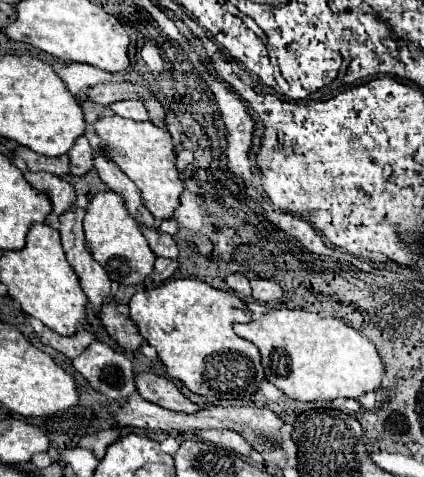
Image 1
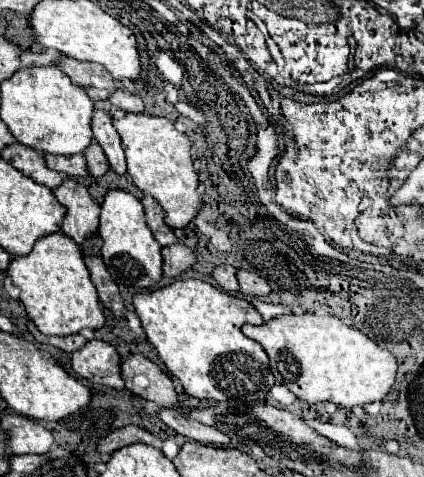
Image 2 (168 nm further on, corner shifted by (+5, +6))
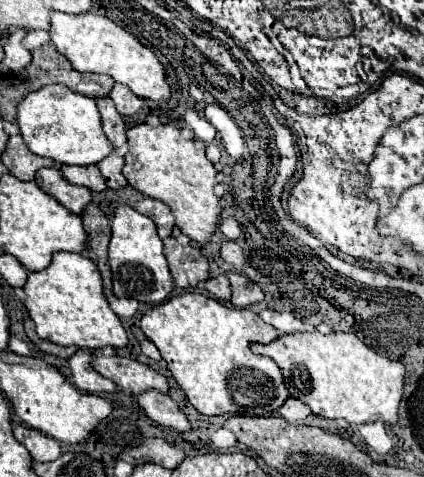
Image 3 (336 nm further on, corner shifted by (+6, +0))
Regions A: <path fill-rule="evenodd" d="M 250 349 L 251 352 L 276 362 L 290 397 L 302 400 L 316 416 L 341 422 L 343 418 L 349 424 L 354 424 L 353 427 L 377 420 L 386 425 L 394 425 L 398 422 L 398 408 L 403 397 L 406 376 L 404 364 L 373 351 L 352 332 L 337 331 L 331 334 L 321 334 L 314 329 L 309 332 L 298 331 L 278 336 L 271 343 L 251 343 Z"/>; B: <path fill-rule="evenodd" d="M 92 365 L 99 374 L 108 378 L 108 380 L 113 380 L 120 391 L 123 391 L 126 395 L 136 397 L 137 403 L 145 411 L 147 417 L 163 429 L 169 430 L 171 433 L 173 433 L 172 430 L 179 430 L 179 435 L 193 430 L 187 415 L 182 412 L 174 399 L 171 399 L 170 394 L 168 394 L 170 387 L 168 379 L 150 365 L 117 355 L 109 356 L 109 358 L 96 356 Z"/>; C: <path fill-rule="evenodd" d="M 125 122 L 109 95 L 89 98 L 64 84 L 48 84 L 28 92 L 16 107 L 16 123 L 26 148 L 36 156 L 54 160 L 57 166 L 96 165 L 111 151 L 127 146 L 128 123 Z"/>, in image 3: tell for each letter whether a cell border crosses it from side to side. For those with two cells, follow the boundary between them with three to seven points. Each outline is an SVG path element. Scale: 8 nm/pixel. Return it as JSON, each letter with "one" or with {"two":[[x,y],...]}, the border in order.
{"A":"one","B":{"two":[[167,393],[148,390],[143,391],[136,397]]},"C":{"two":[[96,99],[95,104],[101,128],[113,150]]}}

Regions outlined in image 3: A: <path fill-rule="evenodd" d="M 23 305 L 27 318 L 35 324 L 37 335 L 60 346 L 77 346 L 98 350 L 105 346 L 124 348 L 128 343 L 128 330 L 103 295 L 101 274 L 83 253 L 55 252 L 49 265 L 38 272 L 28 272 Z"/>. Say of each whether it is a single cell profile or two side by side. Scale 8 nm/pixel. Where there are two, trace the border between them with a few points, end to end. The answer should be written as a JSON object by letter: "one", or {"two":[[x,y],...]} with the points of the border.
{"A":"one"}

